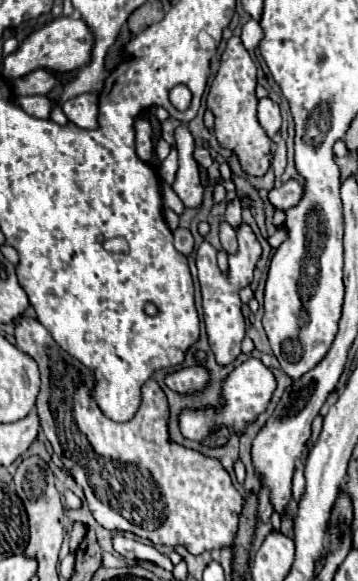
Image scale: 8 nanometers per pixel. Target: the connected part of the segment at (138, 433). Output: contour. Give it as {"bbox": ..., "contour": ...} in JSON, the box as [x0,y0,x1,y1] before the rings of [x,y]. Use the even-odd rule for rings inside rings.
{"bbox":[16,316,244,554],"contour":[[[22,316],[16,324],[16,346],[30,354],[40,366],[42,388],[36,400],[38,416],[42,422],[42,432],[52,444],[54,452],[62,458],[64,468],[76,480],[76,484],[84,490],[88,508],[96,522],[106,530],[130,532],[140,538],[148,538],[152,544],[164,546],[184,546],[190,554],[202,554],[204,548],[226,548],[234,546],[234,534],[238,532],[238,518],[244,506],[240,492],[232,486],[232,480],[224,466],[216,458],[208,458],[192,448],[180,446],[170,440],[168,430],[168,402],[166,394],[158,386],[154,378],[150,378],[142,392],[142,406],[136,416],[124,424],[110,422],[98,404],[94,402],[90,390],[94,388],[94,374],[82,366],[76,358],[70,358],[66,350],[62,350],[50,332],[30,316]],[[58,410],[70,412],[76,424],[58,424]]]}

